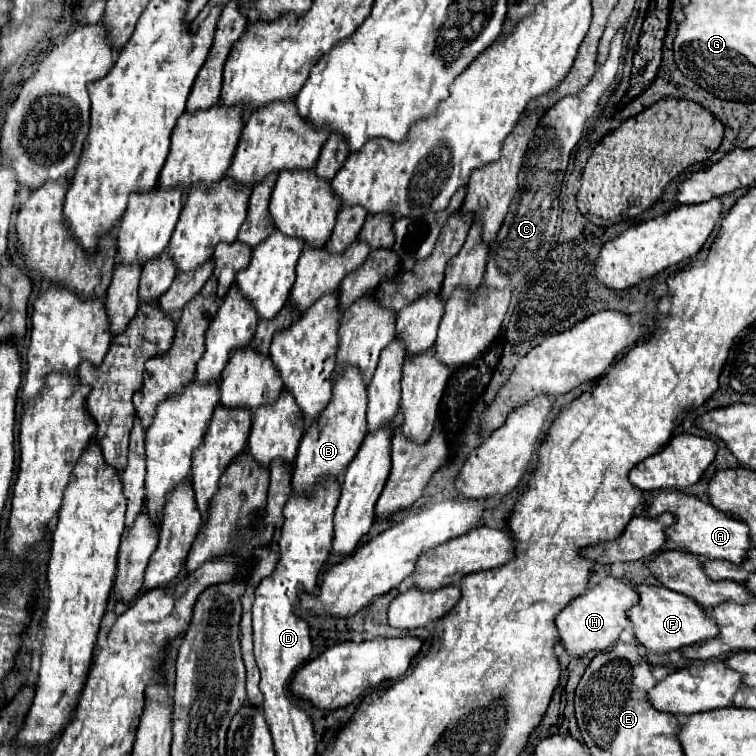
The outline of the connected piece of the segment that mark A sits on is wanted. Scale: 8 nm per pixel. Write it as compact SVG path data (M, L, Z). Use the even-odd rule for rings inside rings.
M678 490L660 492L646 506L648 516L658 516L664 510L678 516L678 520L666 528L666 536L672 542L676 542L678 548L698 556L706 556L710 560L728 560L734 564L740 564L746 560L746 552L752 548L752 540L750 540L750 530L742 520L726 516L720 510L716 510L710 502L704 502L696 496L688 496Z

